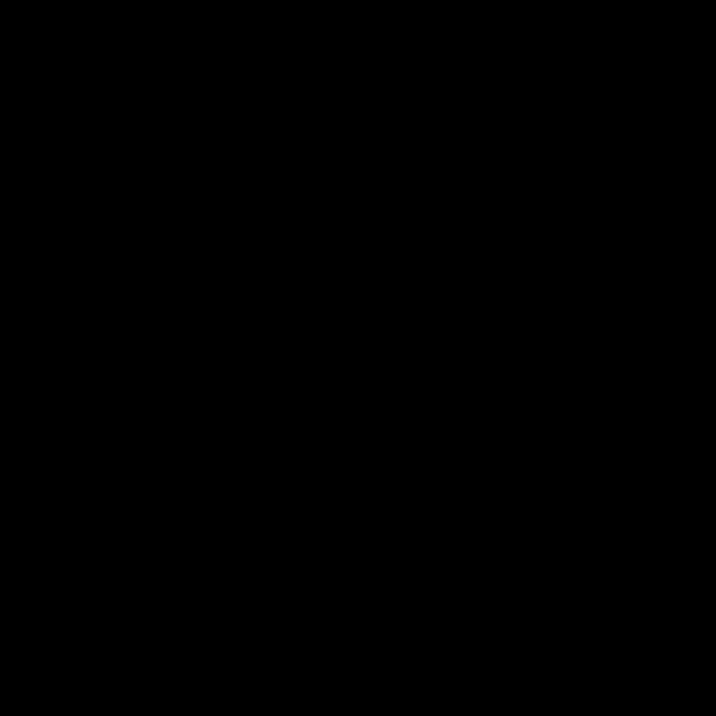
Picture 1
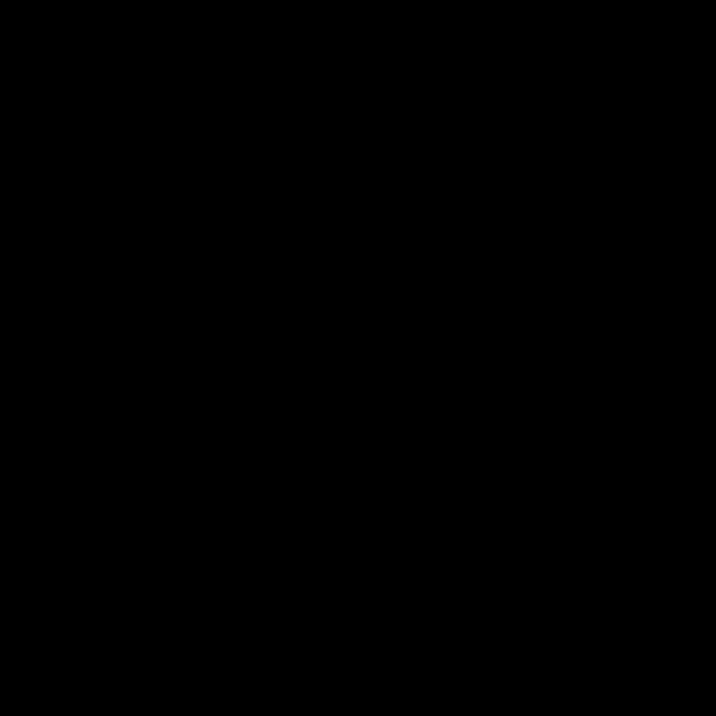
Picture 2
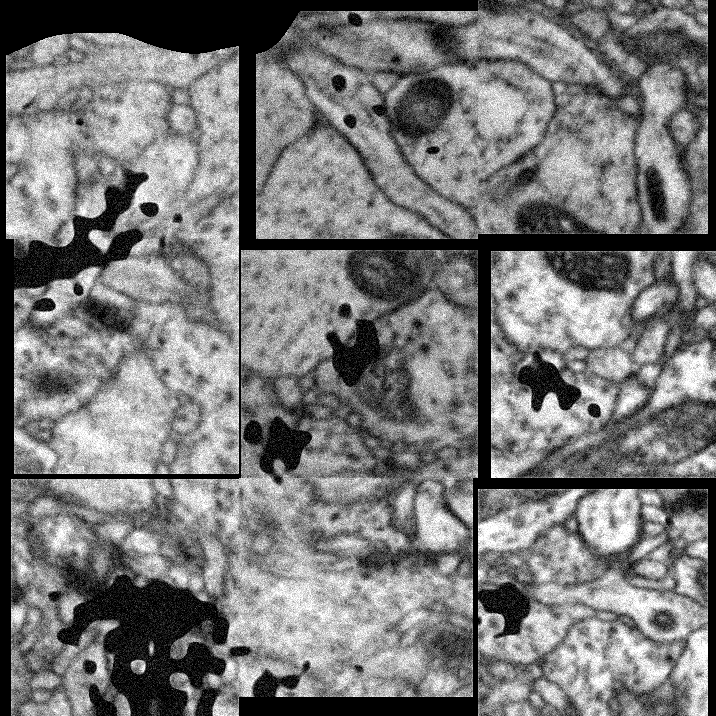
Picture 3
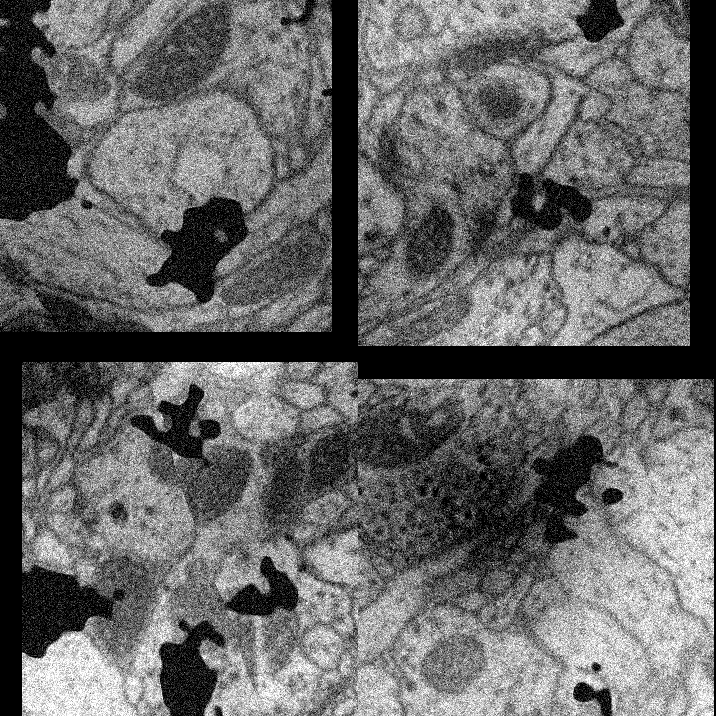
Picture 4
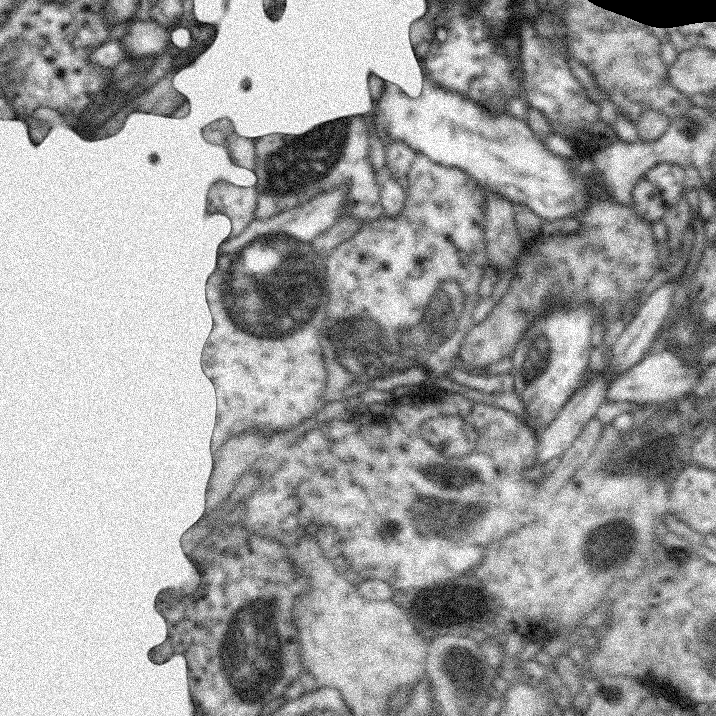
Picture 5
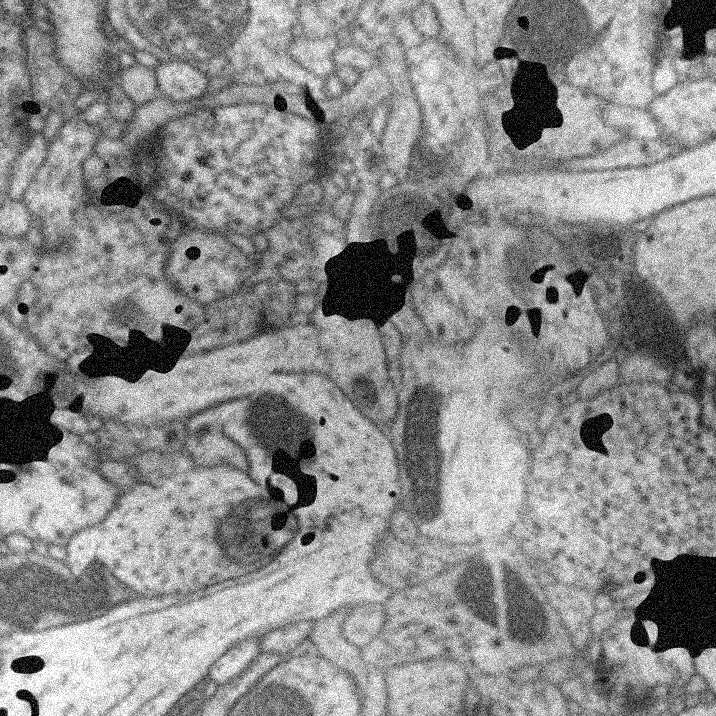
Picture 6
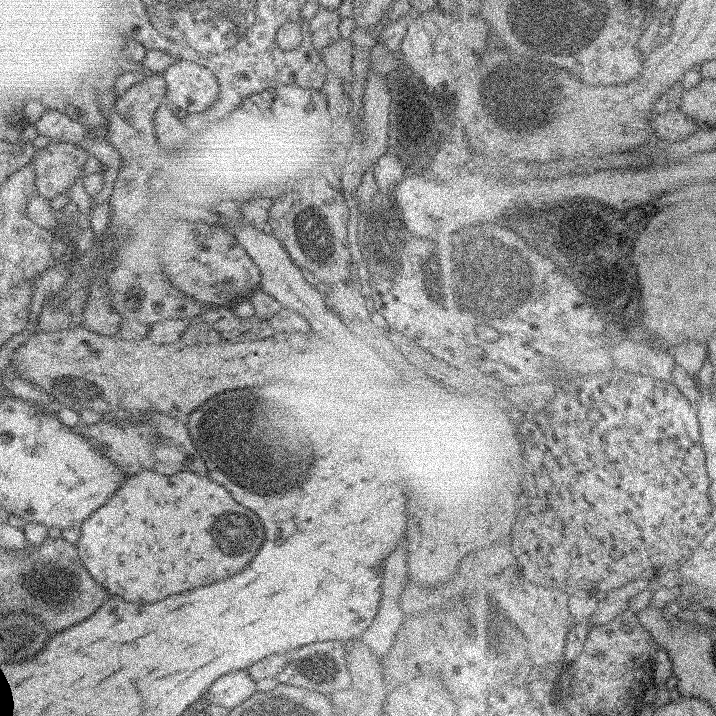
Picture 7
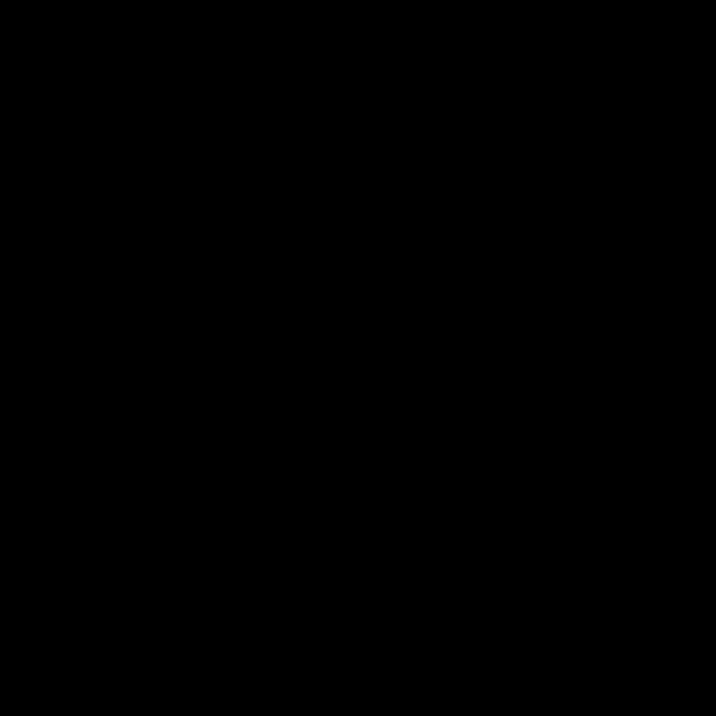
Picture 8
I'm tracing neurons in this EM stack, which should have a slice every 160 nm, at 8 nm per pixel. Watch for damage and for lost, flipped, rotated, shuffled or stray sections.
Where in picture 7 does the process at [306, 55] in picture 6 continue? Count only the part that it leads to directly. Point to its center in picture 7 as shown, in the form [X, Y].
[338, 58]

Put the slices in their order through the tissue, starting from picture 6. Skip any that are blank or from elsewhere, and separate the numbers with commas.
6, 7, 4, 5, 3

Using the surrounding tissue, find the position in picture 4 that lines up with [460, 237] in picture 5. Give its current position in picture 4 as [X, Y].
[499, 284]

